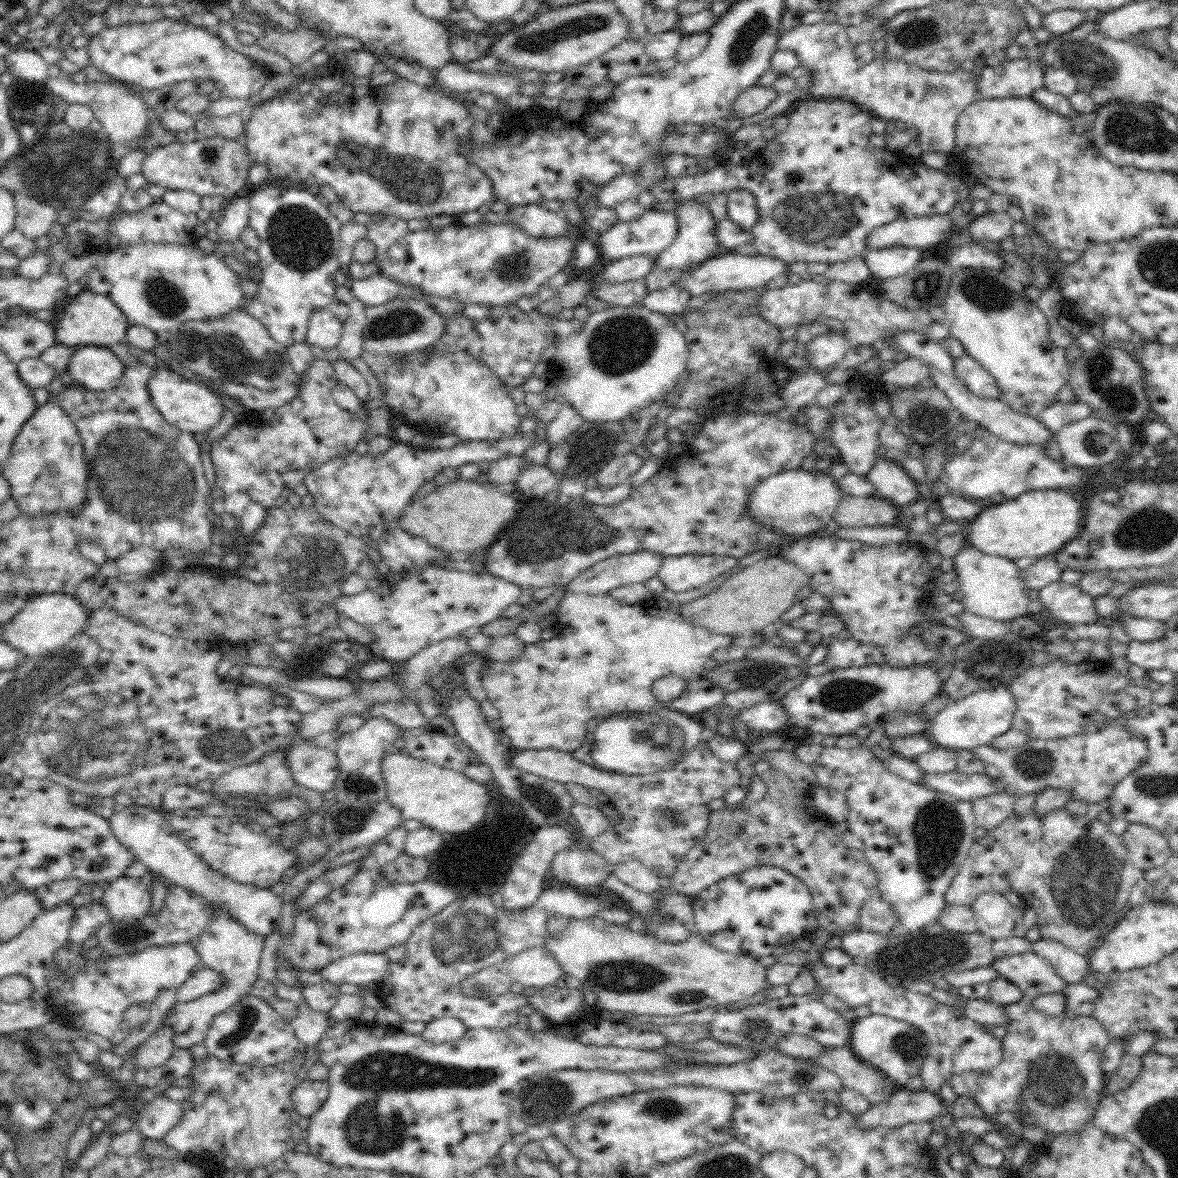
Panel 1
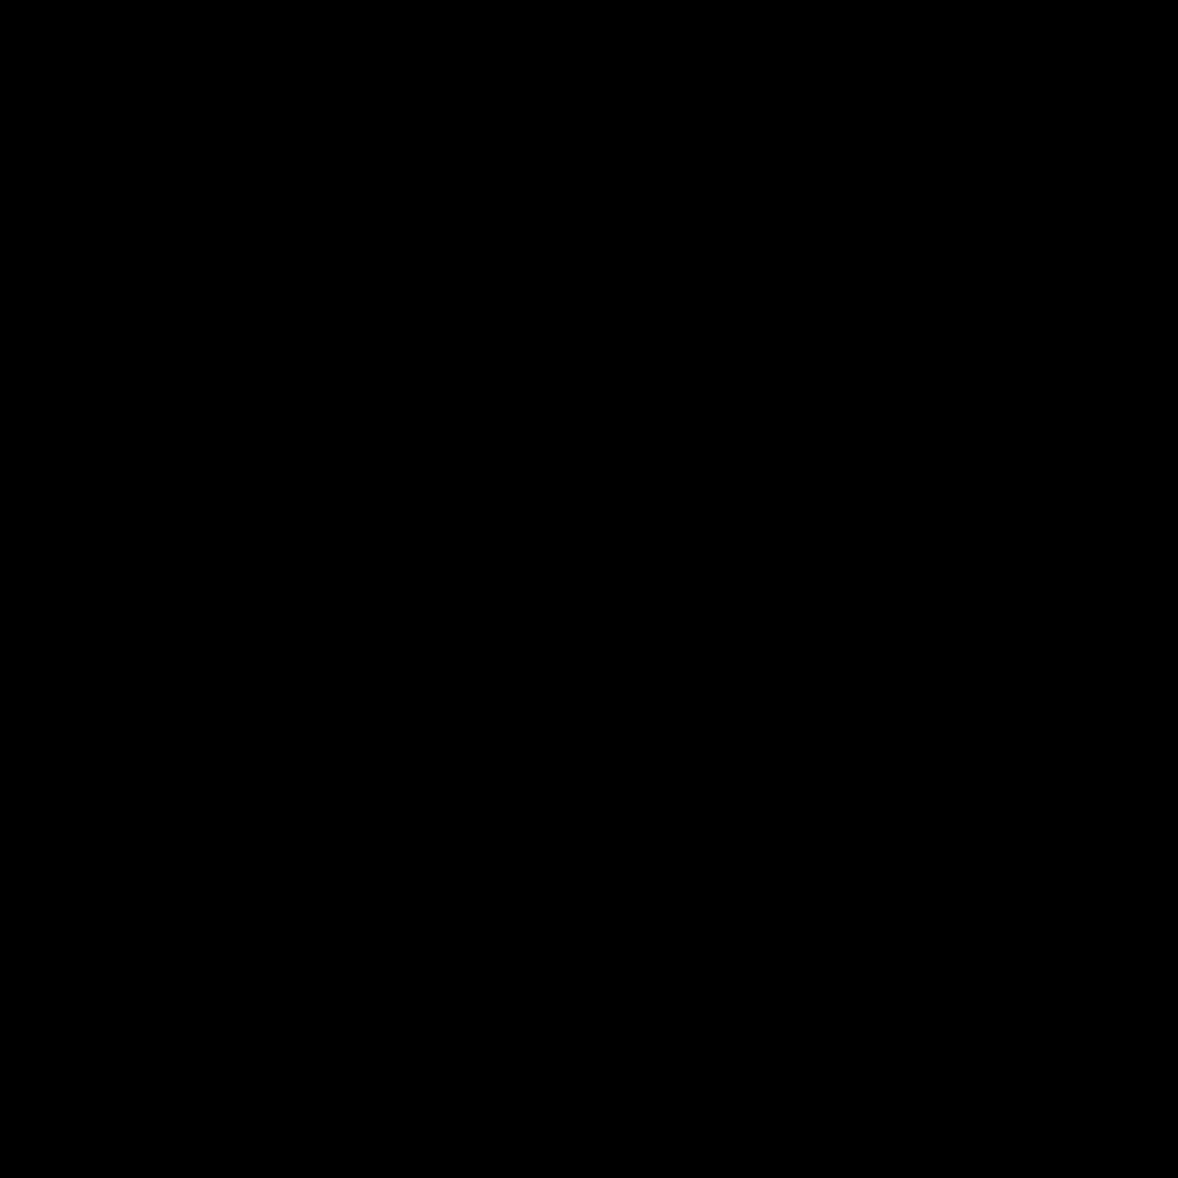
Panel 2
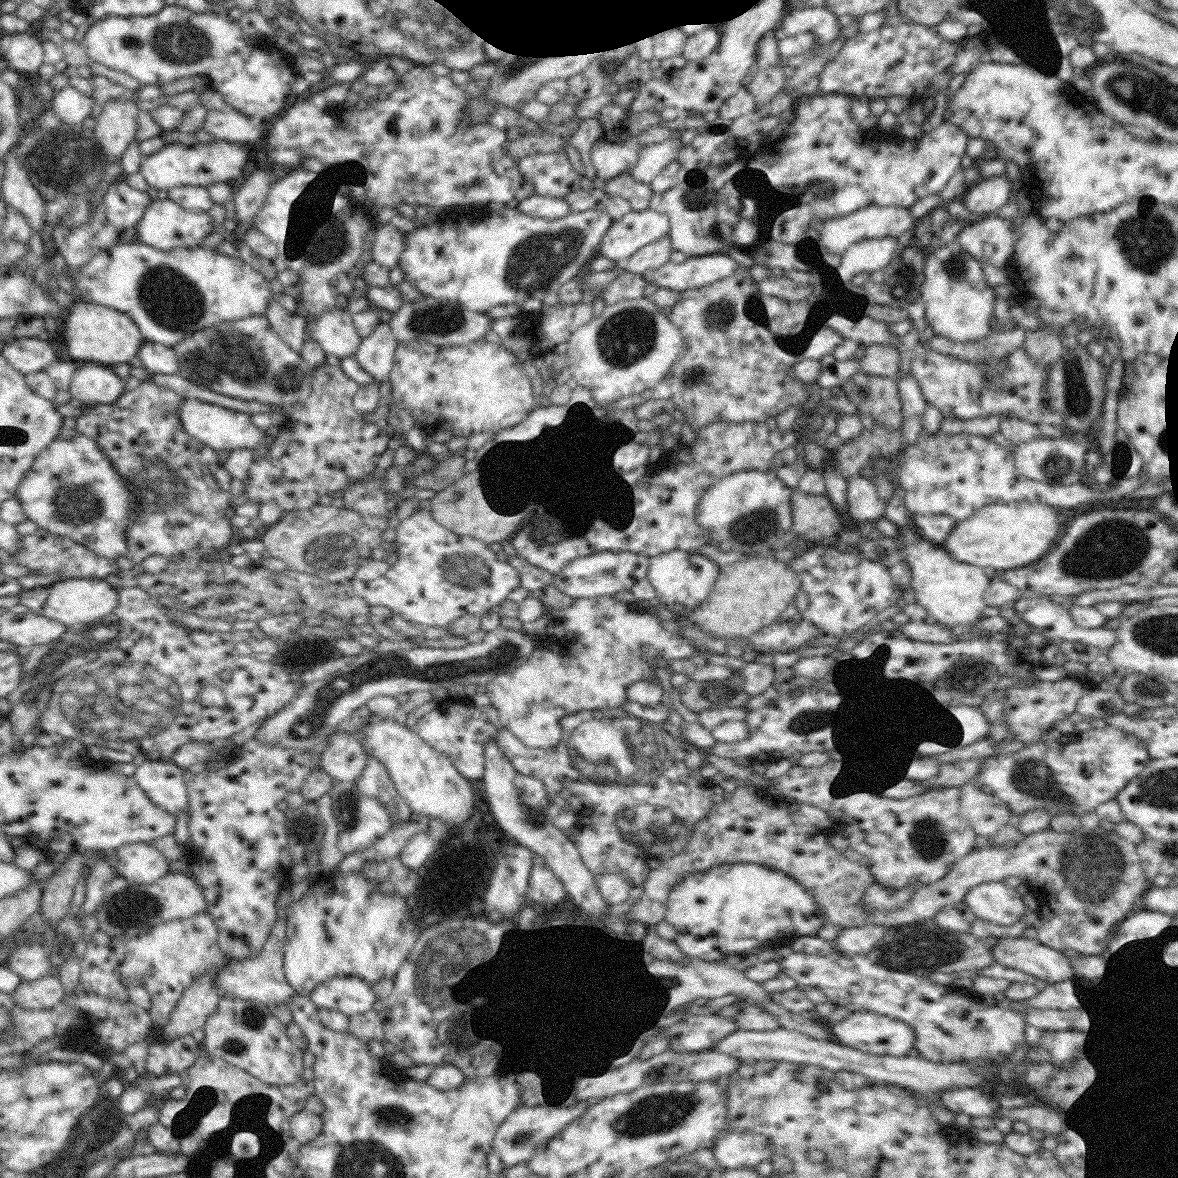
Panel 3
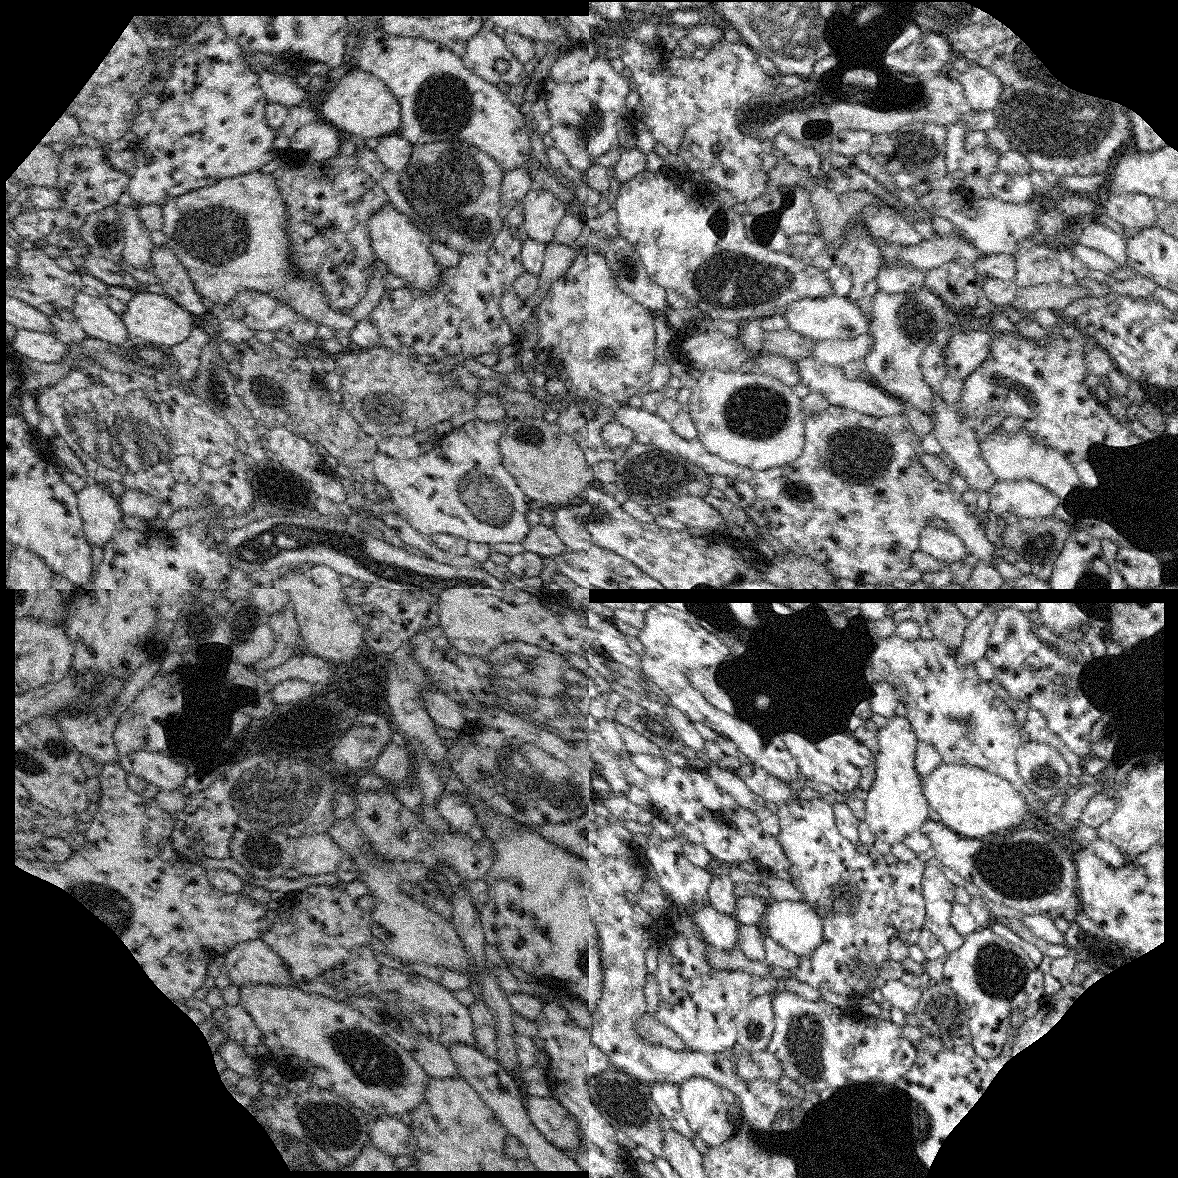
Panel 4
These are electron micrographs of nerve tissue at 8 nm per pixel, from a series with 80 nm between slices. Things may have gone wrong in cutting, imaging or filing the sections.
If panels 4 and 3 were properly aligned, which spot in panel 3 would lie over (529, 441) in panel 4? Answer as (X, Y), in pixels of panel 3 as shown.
(461, 498)

